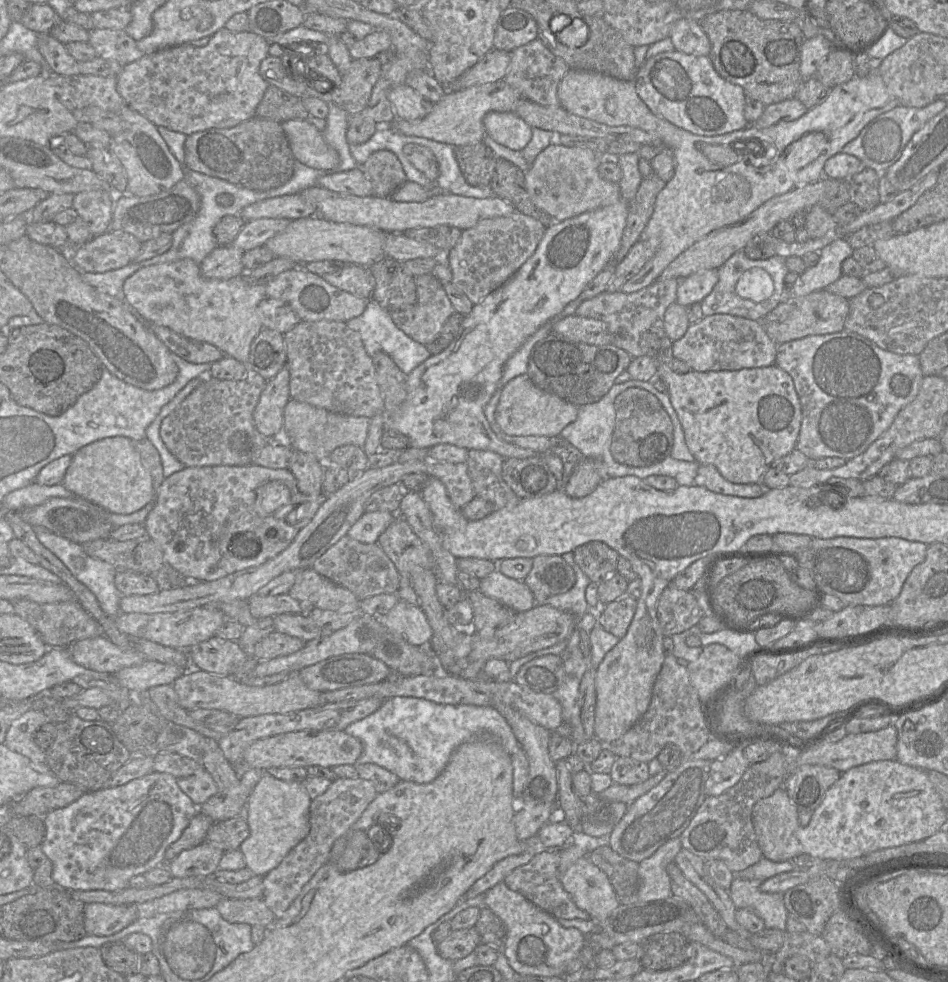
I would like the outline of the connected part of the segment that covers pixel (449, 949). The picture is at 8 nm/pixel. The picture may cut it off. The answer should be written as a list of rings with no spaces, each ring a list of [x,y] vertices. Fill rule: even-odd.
[[[474,927],[451,930],[447,937],[436,945],[437,953],[452,962],[472,953],[480,944],[479,934]]]

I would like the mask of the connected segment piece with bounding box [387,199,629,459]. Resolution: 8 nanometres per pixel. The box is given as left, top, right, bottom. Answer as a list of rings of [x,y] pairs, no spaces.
[[[618,202],[547,227],[533,255],[502,286],[491,292],[464,317],[461,329],[441,353],[431,355],[407,375],[407,397],[396,413],[387,417],[387,428],[406,435],[410,447],[430,449],[438,444],[451,444],[467,450],[492,451],[504,459],[530,458],[538,455],[500,439],[488,423],[484,408],[503,373],[507,360],[548,320],[574,301],[585,287],[609,264],[620,246],[629,212],[629,203]]]

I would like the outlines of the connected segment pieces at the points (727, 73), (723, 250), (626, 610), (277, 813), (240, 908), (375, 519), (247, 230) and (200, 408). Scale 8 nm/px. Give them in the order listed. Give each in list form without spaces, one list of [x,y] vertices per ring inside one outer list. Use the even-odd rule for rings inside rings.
[[[749,9],[747,10],[723,10],[707,15],[699,22],[703,31],[707,34],[711,43],[711,50],[708,55],[716,72],[726,81],[739,85],[743,88],[746,99],[752,99],[763,103],[765,106],[775,104],[793,97],[796,97],[800,86],[803,83],[799,67],[801,60],[801,48],[805,37],[795,21],[764,20],[757,17]]]
[[[822,177],[814,183],[795,187],[785,194],[775,196],[743,219],[712,231],[704,238],[695,242],[688,249],[678,255],[660,274],[657,280],[671,278],[685,279],[698,271],[705,269],[718,269],[734,253],[743,250],[746,244],[757,234],[770,232],[779,222],[789,220],[796,212],[810,209],[826,196],[834,196],[841,180]]]
[[[627,594],[603,605],[598,611],[598,623],[607,632],[623,638],[637,609],[637,600]]]
[[[267,773],[262,775],[248,799],[243,814],[250,835],[239,847],[246,868],[255,876],[265,876],[275,869],[288,853],[308,836],[311,801],[301,783],[279,780]]]
[[[222,899],[215,908],[229,923],[270,928],[276,921],[274,913],[262,899]]]
[[[387,511],[366,512],[349,529],[347,536],[365,544],[377,543],[379,536],[397,516]]]
[[[260,218],[248,221],[230,245],[244,252],[264,246],[267,240],[281,233],[291,221],[282,218]]]
[[[249,368],[241,380],[207,379],[163,419],[161,439],[185,467],[252,464],[254,455],[273,441],[257,430],[253,420],[253,412],[266,384],[262,376]]]

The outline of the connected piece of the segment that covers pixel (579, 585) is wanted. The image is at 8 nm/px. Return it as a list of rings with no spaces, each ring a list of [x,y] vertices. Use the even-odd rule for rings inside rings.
[[[568,552],[561,556],[574,570],[576,582],[569,591],[547,598],[545,604],[569,612],[579,619],[586,612],[591,611],[585,598],[585,591],[591,580],[576,564],[574,552]]]

